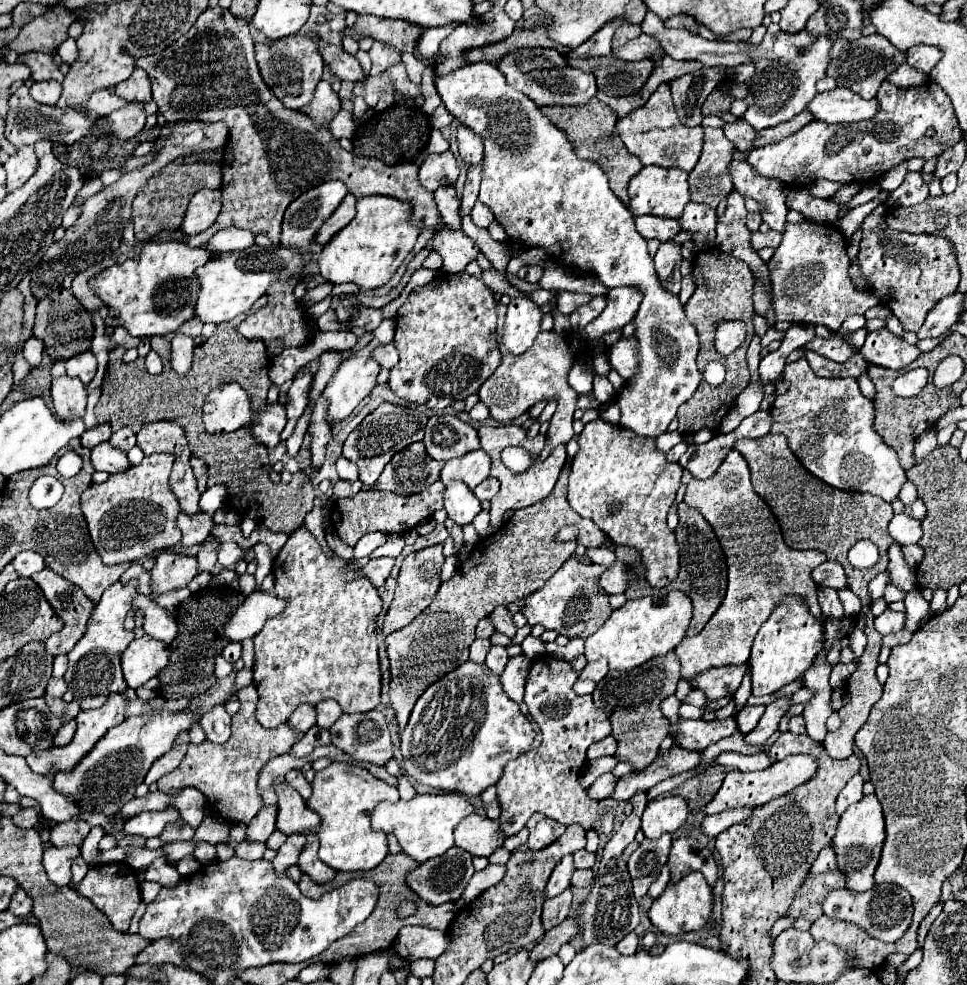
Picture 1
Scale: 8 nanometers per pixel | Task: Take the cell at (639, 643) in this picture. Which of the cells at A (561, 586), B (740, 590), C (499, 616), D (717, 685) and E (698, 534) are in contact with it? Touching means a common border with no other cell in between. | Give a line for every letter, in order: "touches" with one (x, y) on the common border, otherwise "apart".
A: touches (599, 626)
B: touches (678, 643)
C: apart
D: apart
E: touches (691, 603)

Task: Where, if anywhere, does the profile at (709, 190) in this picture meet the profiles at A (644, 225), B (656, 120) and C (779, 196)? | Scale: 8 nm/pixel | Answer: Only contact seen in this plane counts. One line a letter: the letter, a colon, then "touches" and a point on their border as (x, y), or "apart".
A: apart
B: touches (701, 151)
C: touches (730, 175)

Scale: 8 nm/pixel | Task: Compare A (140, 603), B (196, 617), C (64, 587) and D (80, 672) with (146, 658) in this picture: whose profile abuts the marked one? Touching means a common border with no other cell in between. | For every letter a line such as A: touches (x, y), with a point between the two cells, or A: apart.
A: touches (156, 638)
B: touches (168, 660)
C: apart
D: touches (121, 664)

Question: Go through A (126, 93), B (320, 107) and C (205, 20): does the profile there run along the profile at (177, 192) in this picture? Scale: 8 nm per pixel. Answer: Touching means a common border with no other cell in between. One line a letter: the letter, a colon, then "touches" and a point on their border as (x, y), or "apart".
A: apart
B: apart
C: touches (222, 176)

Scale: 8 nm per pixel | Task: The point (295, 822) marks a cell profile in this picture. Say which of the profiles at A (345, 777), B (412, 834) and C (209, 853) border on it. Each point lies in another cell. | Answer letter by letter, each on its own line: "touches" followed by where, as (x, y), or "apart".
A: touches (316, 812)
B: apart
C: apart

